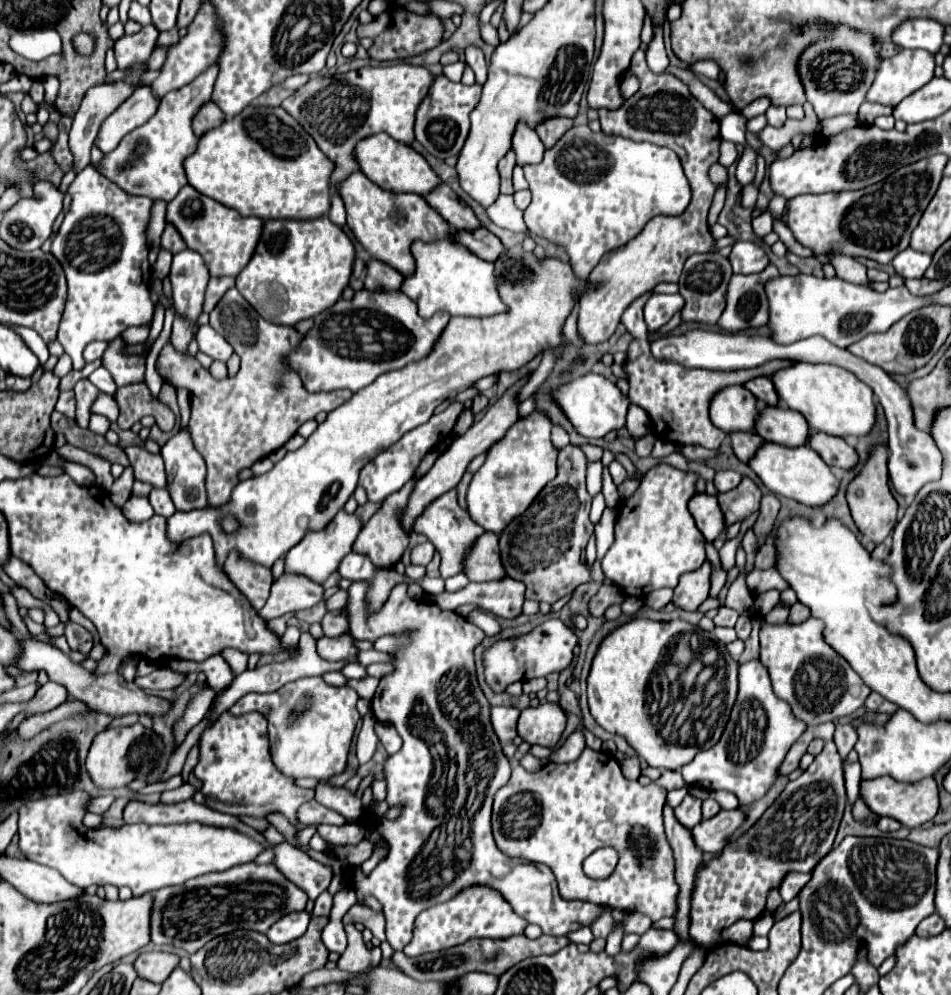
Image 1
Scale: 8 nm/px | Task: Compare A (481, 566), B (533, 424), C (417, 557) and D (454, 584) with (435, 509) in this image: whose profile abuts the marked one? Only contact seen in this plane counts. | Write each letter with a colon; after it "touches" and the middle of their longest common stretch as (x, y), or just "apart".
A: touches (467, 550)
B: touches (475, 521)
C: touches (432, 545)
D: touches (453, 575)

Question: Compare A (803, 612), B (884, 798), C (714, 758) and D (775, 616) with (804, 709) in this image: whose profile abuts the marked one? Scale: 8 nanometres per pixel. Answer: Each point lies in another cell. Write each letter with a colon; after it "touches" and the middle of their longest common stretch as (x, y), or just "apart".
A: touches (799, 622)
B: apart
C: touches (780, 697)
D: touches (774, 623)

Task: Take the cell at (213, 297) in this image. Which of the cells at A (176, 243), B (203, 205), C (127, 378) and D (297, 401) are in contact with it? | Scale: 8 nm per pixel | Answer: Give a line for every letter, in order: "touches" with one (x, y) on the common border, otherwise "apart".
A: apart
B: touches (223, 276)
C: apart
D: touches (221, 299)

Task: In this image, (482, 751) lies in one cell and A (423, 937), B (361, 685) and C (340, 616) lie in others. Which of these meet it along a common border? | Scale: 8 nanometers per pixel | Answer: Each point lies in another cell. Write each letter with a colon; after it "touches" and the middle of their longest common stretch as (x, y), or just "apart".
A: touches (455, 895)
B: touches (376, 690)
C: touches (348, 620)

